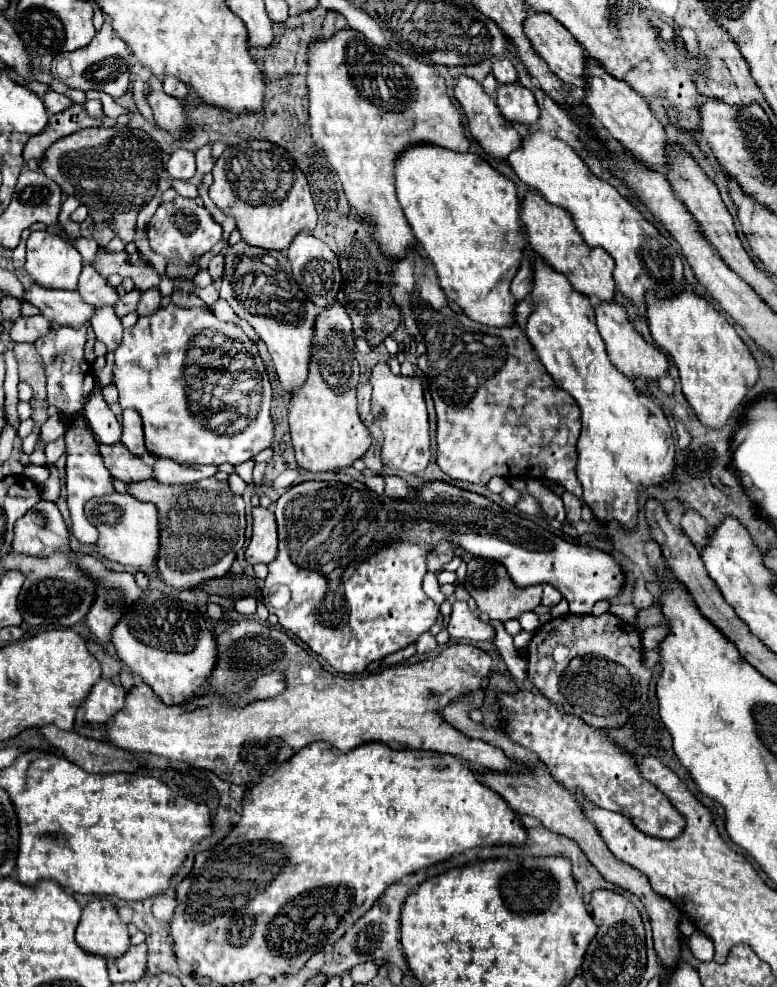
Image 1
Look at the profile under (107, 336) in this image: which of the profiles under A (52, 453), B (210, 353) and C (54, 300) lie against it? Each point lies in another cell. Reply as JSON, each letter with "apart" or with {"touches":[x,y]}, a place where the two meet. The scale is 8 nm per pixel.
{"A":"apart","B":{"touches":[121,340]},"C":{"touches":[91,316]}}

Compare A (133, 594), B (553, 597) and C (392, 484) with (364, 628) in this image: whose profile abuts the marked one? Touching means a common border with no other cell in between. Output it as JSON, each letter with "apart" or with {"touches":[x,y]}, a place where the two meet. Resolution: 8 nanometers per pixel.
{"A":"apart","B":{"touches":[554,588]},"C":{"touches":[396,499]}}

